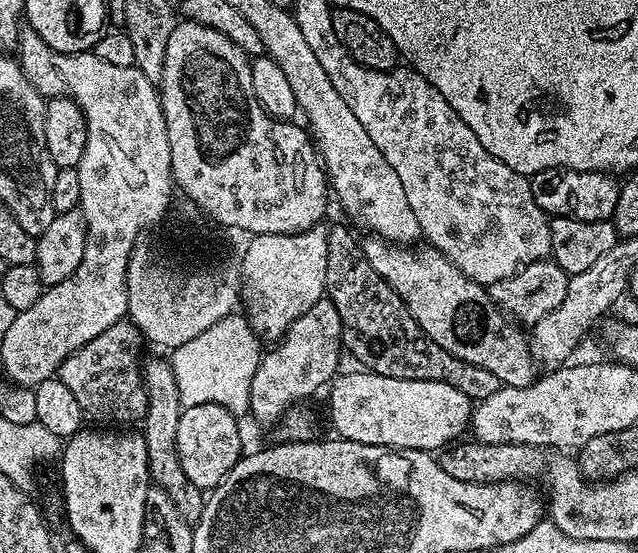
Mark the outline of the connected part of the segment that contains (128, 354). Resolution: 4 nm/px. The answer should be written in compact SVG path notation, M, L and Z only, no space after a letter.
M120 322L97 334L59 363L57 378L73 390L73 398L77 398L77 406L81 406L84 417L91 419L92 416L95 419L92 421L107 426L131 426L134 420L135 423L142 421L147 414L147 386L143 383L139 360L143 344L145 337L138 325Z

